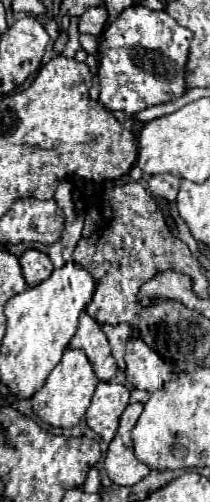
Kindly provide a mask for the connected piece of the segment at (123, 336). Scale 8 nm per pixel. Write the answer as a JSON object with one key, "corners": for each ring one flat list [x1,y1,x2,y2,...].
{"corners":[[126,323,122,325,102,325,104,333,108,335,110,347,112,347,112,355,116,357,116,363,120,367,120,371,126,371,126,363,124,363,124,353,126,353,126,343,136,335,134,329]]}

